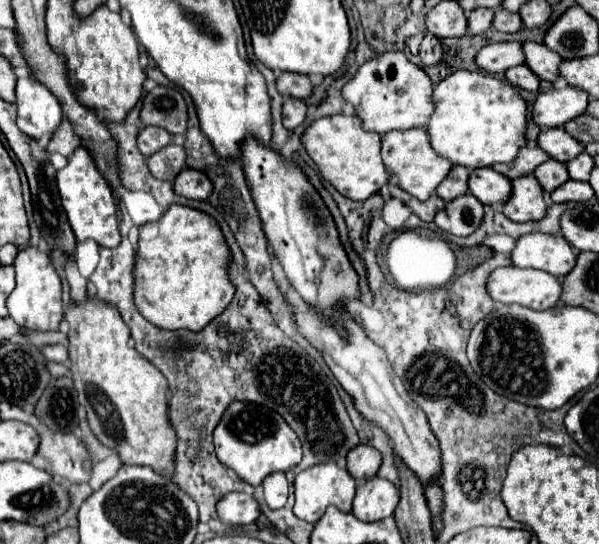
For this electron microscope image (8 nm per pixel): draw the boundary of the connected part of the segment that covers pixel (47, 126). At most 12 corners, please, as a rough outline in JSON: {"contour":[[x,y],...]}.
{"contour":[[35,78],[17,80],[17,126],[39,140],[63,110]]}

